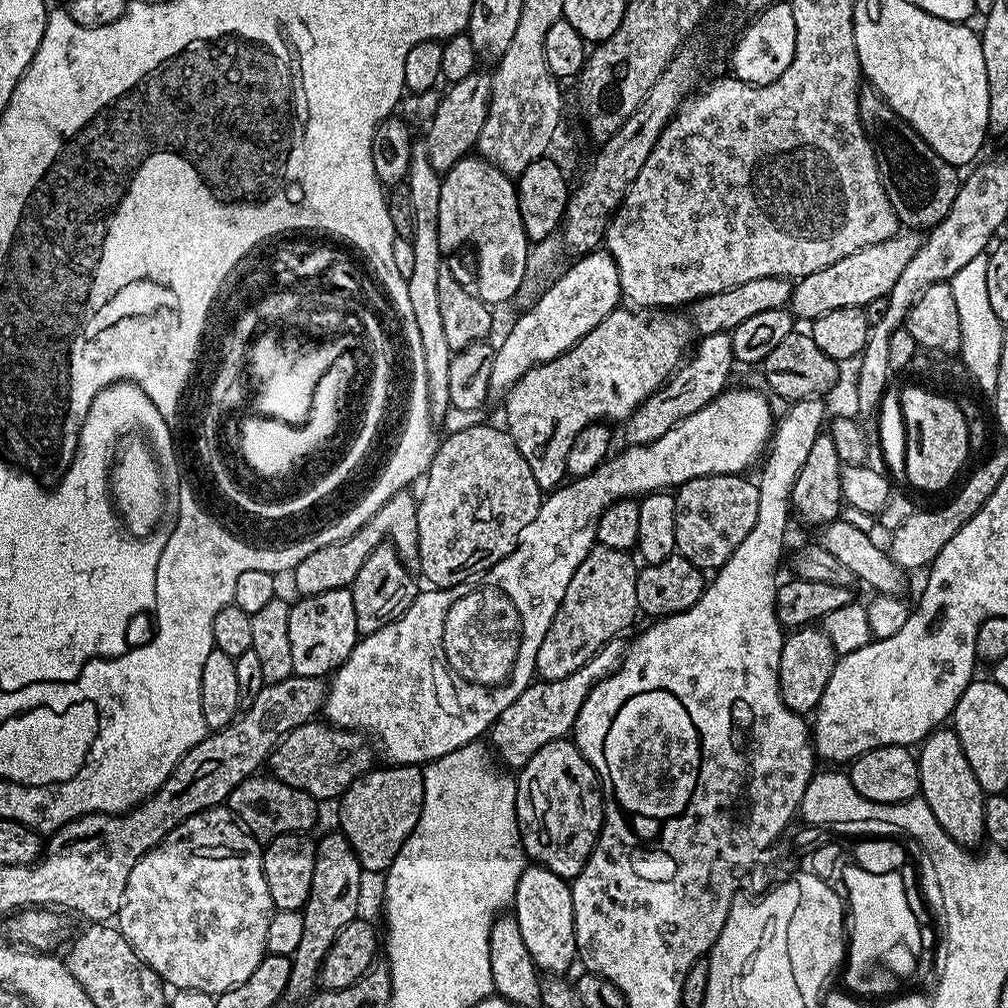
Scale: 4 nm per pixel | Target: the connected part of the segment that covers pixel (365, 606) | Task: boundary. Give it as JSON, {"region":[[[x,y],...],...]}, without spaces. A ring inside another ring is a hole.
{"region":[[[391,542],[380,544],[378,550],[374,550],[370,558],[366,558],[362,570],[358,570],[358,578],[354,578],[350,591],[354,598],[356,631],[361,637],[374,634],[382,630],[382,626],[397,620],[412,605],[412,600],[418,594],[417,577],[408,573],[408,568],[400,561],[399,554],[401,555],[397,545]]]}

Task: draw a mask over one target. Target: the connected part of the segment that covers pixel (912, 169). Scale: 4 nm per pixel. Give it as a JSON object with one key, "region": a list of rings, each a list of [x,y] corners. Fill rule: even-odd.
{"region":[[[871,86],[861,87],[860,90],[860,121],[864,123],[864,132],[872,143],[878,162],[880,181],[886,190],[886,198],[890,198],[890,206],[901,225],[908,230],[935,228],[938,222],[942,222],[942,218],[946,218],[946,214],[950,214],[954,206],[954,198],[960,189],[962,176],[961,173],[956,173],[959,172],[957,165],[947,164]]]}

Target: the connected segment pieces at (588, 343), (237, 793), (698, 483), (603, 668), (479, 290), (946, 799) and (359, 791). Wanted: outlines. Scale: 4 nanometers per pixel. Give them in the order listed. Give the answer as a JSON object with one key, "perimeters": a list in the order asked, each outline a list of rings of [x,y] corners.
{"perimeters":[[[[617,306],[571,350],[563,352],[550,362],[534,366],[529,372],[522,374],[520,381],[507,392],[503,401],[505,402],[503,423],[506,425],[508,435],[518,446],[522,458],[526,458],[530,474],[534,474],[534,482],[538,482],[540,489],[555,490],[560,487],[568,471],[566,454],[570,454],[574,438],[578,438],[578,434],[586,430],[586,426],[597,422],[627,420],[641,402],[668,383],[668,379],[685,359],[693,343],[692,336],[694,337],[693,325],[687,319],[684,321],[674,315],[676,314],[668,310],[644,311],[633,310],[628,306]]],[[[271,774],[247,776],[230,790],[226,807],[236,816],[241,827],[259,842],[267,842],[291,832],[311,833],[316,824],[317,801],[310,794],[276,779]]],[[[744,474],[699,476],[680,485],[676,498],[676,552],[695,568],[718,570],[750,534],[758,518],[758,490]]],[[[617,638],[606,642],[598,650],[598,654],[594,654],[594,658],[586,662],[586,666],[574,670],[574,674],[566,674],[566,678],[537,679],[526,690],[522,690],[522,694],[518,694],[518,698],[514,698],[514,702],[510,702],[510,706],[506,706],[506,710],[502,710],[499,718],[492,723],[490,748],[495,759],[501,765],[509,764],[504,765],[509,769],[519,770],[526,762],[530,762],[534,753],[542,750],[542,746],[565,739],[575,729],[578,710],[582,710],[582,702],[588,697],[592,687],[622,666],[626,651],[625,641],[622,641],[623,639]]],[[[469,154],[458,161],[449,172],[443,173],[440,185],[442,199],[438,201],[438,246],[441,253],[456,252],[463,244],[472,244],[476,251],[476,295],[489,306],[504,304],[507,300],[509,303],[515,297],[518,286],[522,286],[530,247],[526,230],[522,230],[522,214],[518,214],[518,198],[513,177],[507,176],[489,160]]],[[[941,726],[922,742],[918,752],[920,765],[919,795],[930,806],[934,818],[938,818],[938,826],[954,842],[963,848],[975,849],[979,840],[985,839],[984,834],[984,801],[986,793],[978,786],[978,778],[974,778],[974,770],[970,770],[970,762],[966,762],[966,754],[962,754],[962,742],[958,742],[951,727]]],[[[398,764],[373,767],[372,771],[360,776],[339,797],[340,824],[339,831],[350,842],[365,873],[387,873],[388,867],[398,858],[398,850],[414,830],[422,814],[424,801],[424,773],[417,765]]]]}

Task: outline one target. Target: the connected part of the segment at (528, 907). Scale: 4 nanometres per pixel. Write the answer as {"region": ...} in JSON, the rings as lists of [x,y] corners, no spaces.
{"region":[[[539,866],[525,867],[522,878],[518,878],[514,915],[522,942],[526,942],[526,950],[530,950],[530,958],[541,973],[564,974],[572,963],[577,963],[574,902],[569,881]]]}

